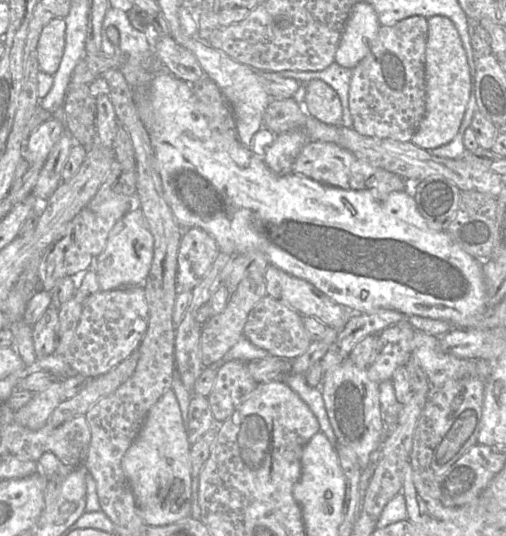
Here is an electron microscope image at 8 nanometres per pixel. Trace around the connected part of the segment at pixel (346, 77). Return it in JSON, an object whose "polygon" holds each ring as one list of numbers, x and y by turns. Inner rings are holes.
{"polygon":[[336,62,326,69,316,72,283,71,277,72,285,78,292,78,300,83,308,83,313,79,319,79,327,83,338,95,342,106,342,126,352,128,353,120,349,110,349,88,351,82,350,68,344,68]]}

